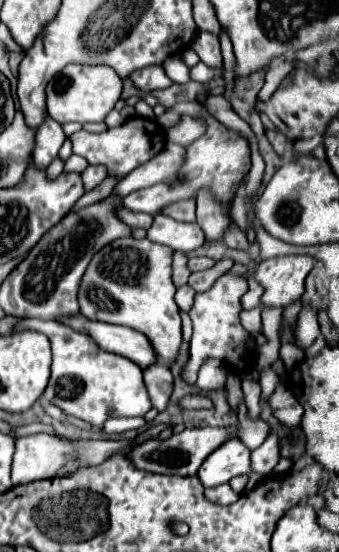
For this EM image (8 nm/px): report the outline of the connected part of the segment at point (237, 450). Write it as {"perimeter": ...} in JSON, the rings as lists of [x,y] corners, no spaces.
{"perimeter":[[[230,438],[220,444],[198,470],[198,478],[204,488],[226,484],[234,476],[248,476],[248,490],[252,490],[258,480],[250,468],[250,452],[238,438]]]}

